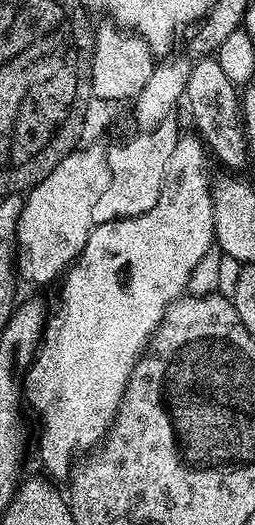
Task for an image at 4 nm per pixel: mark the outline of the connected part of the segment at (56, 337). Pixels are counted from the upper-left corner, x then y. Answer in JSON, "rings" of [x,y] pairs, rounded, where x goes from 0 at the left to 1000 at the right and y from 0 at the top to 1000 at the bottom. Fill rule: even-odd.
{"rings":[[[718,255],[698,267],[690,284],[675,284],[675,299],[659,299],[651,316],[651,335],[635,347],[635,366],[596,398],[580,406],[537,410],[514,417],[447,417],[435,425],[396,425],[388,432],[369,434],[369,442],[345,451],[329,474],[310,482],[302,493],[259,510],[239,526],[235,541],[243,549],[227,554],[227,579],[204,585],[180,610],[180,629],[165,632],[165,650],[149,655],[149,669],[133,674],[133,688],[102,707],[94,716],[94,768],[106,777],[118,775],[149,789],[149,798],[165,804],[165,823],[145,823],[141,851],[149,844],[149,874],[165,880],[165,890],[200,914],[255,914],[278,903],[294,888],[290,865],[322,851],[373,853],[400,836],[412,834],[420,821],[447,810],[447,796],[463,792],[463,773],[478,770],[478,758],[494,747],[494,735],[510,724],[510,712],[553,684],[573,659],[588,655],[588,646],[604,638],[604,629],[635,615],[643,596],[694,570],[714,568],[741,543],[741,530],[753,528],[753,516],[784,501],[816,478],[843,469],[839,453],[839,400],[831,398],[831,341],[824,333],[824,310],[816,286],[796,267],[773,255]]]}

